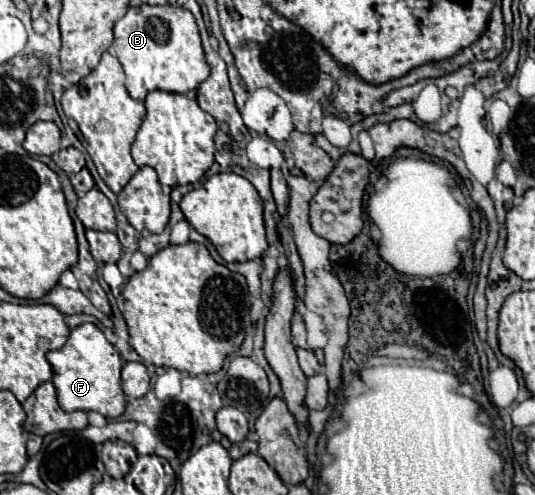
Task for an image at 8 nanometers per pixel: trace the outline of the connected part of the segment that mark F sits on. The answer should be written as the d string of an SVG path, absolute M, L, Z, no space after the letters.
M91 322L71 330L63 348L47 354L53 368L53 384L57 388L59 406L65 412L97 410L107 418L117 418L125 410L125 394L121 390L123 360L105 334Z

